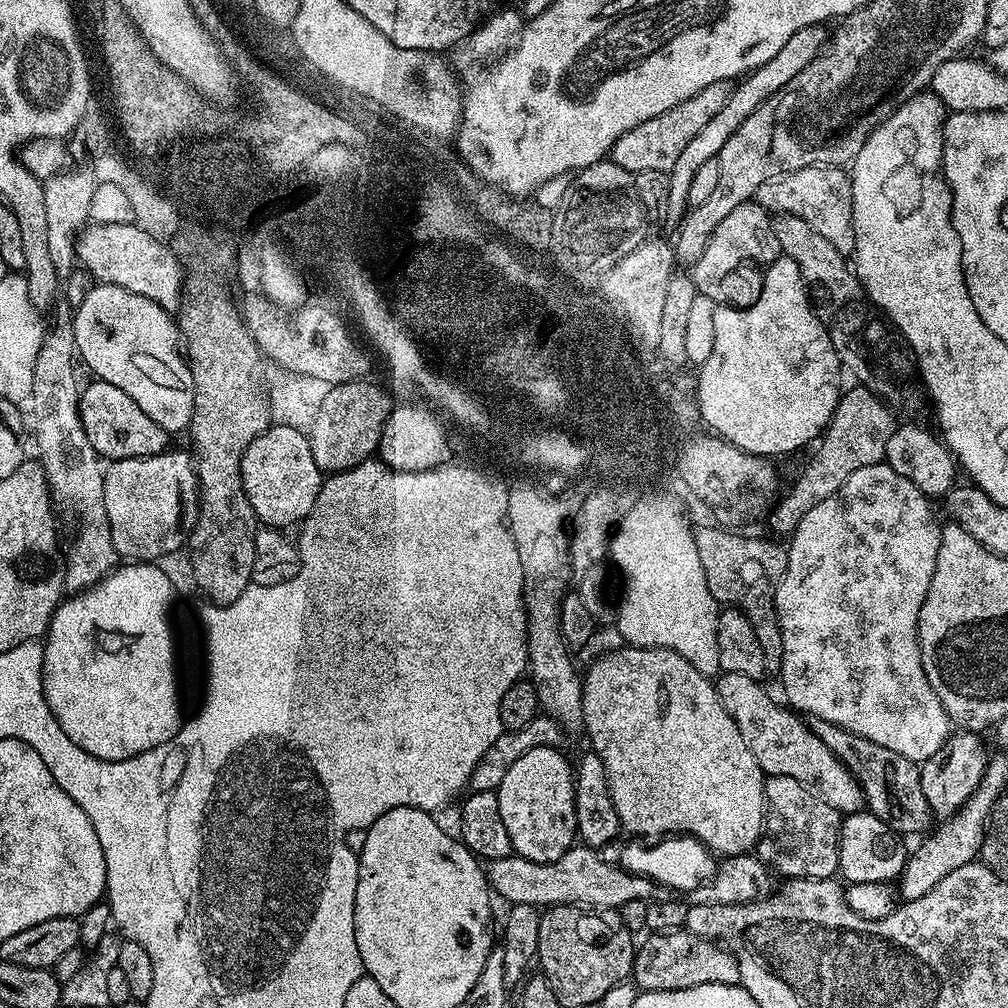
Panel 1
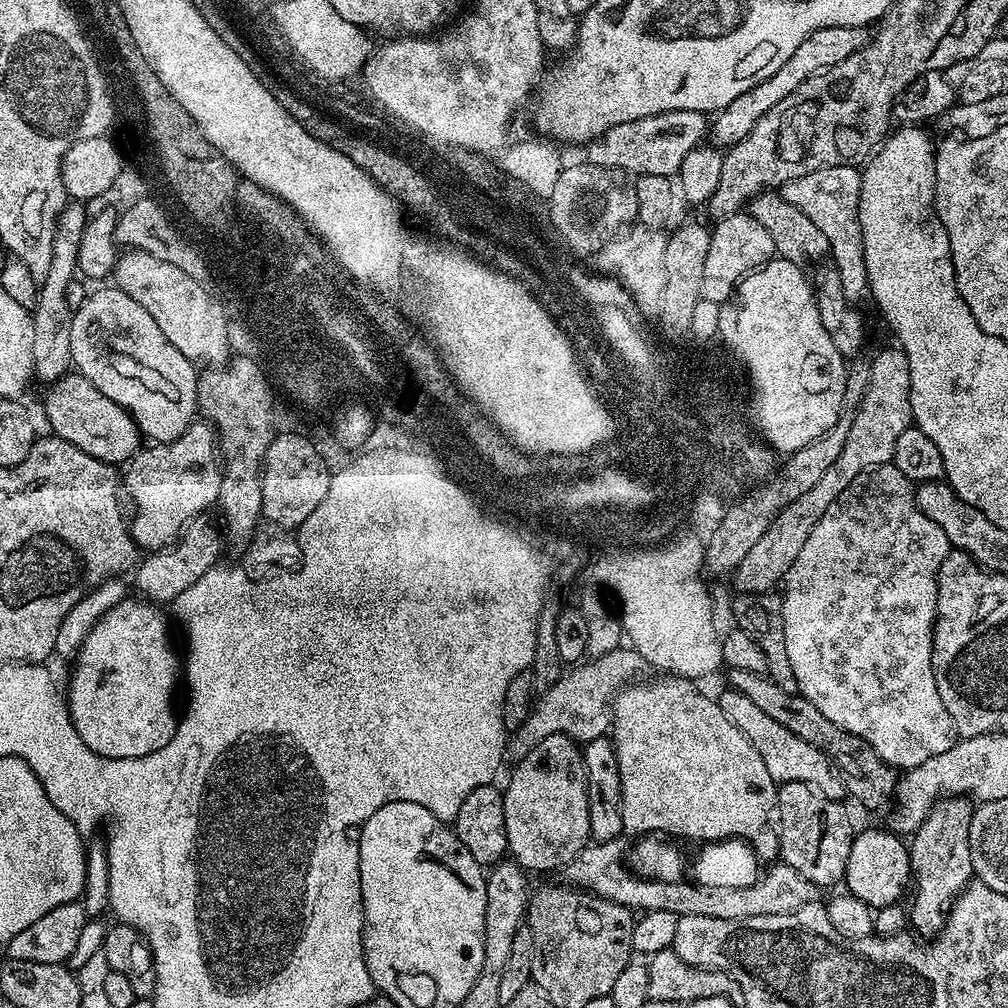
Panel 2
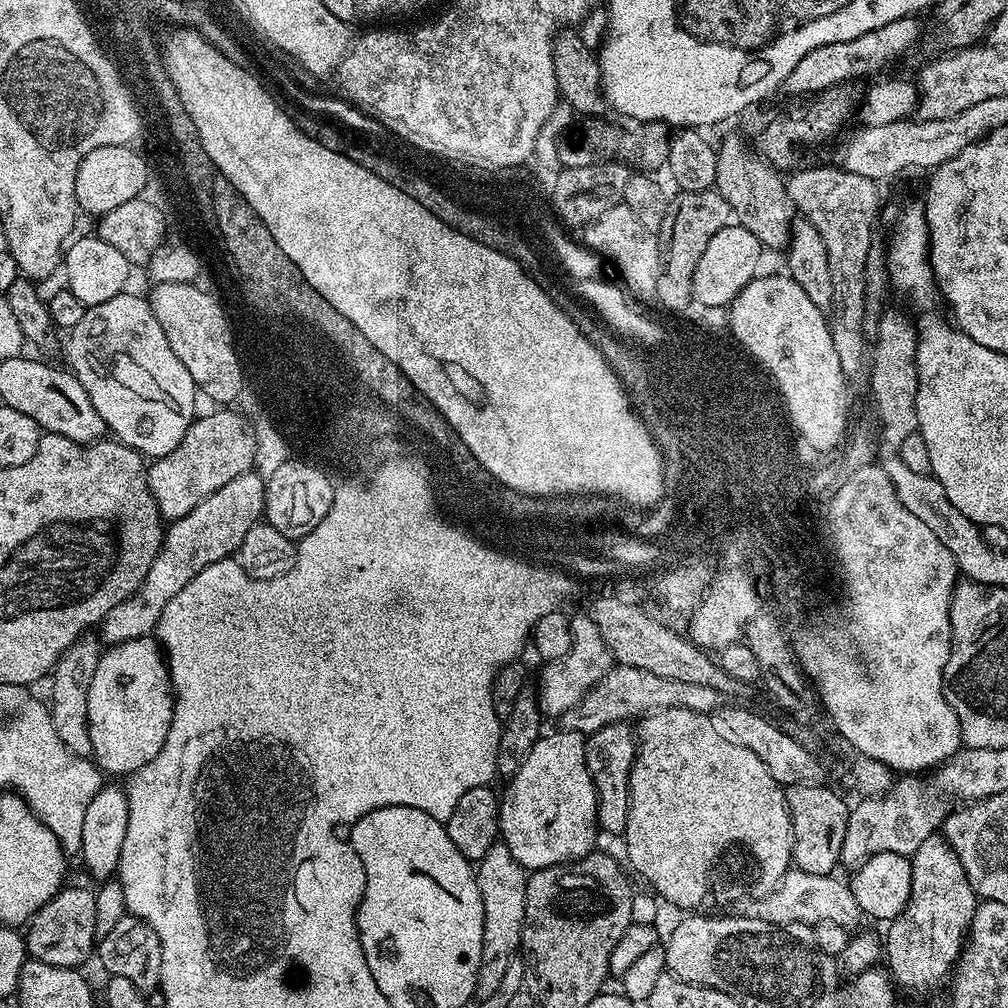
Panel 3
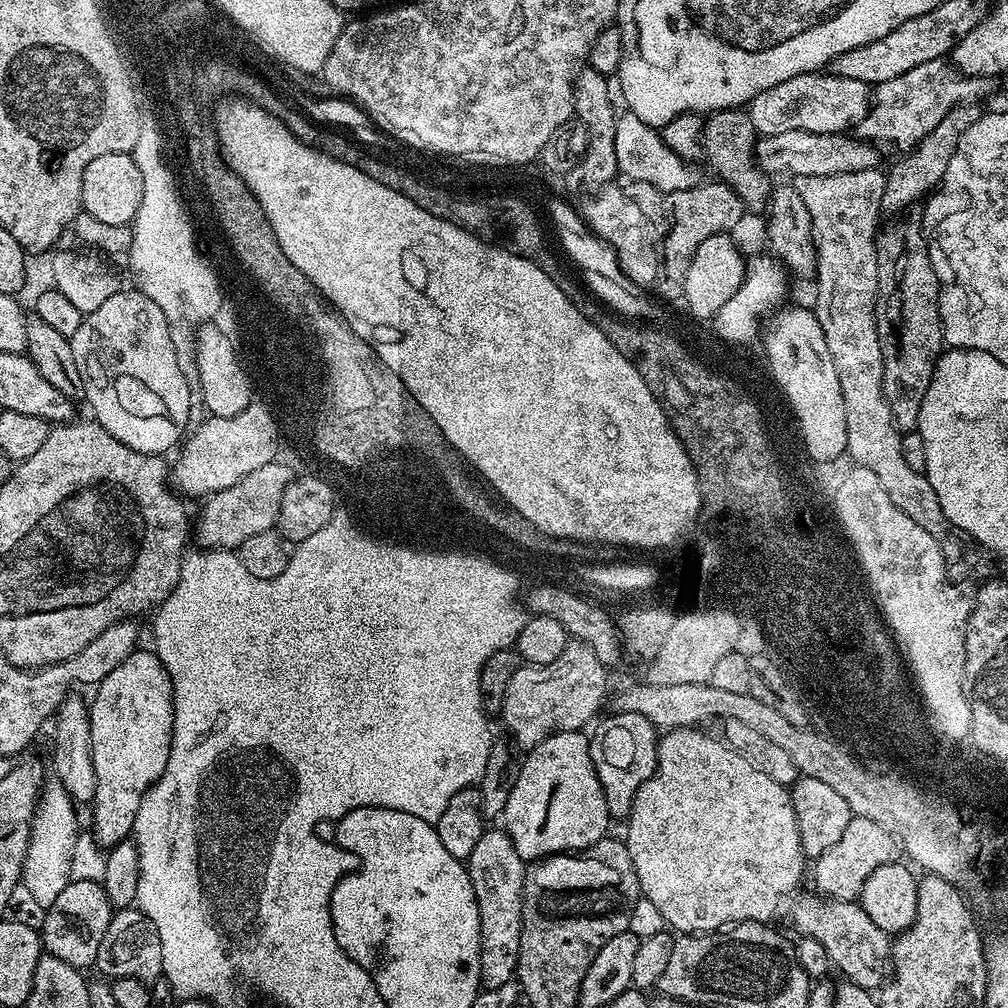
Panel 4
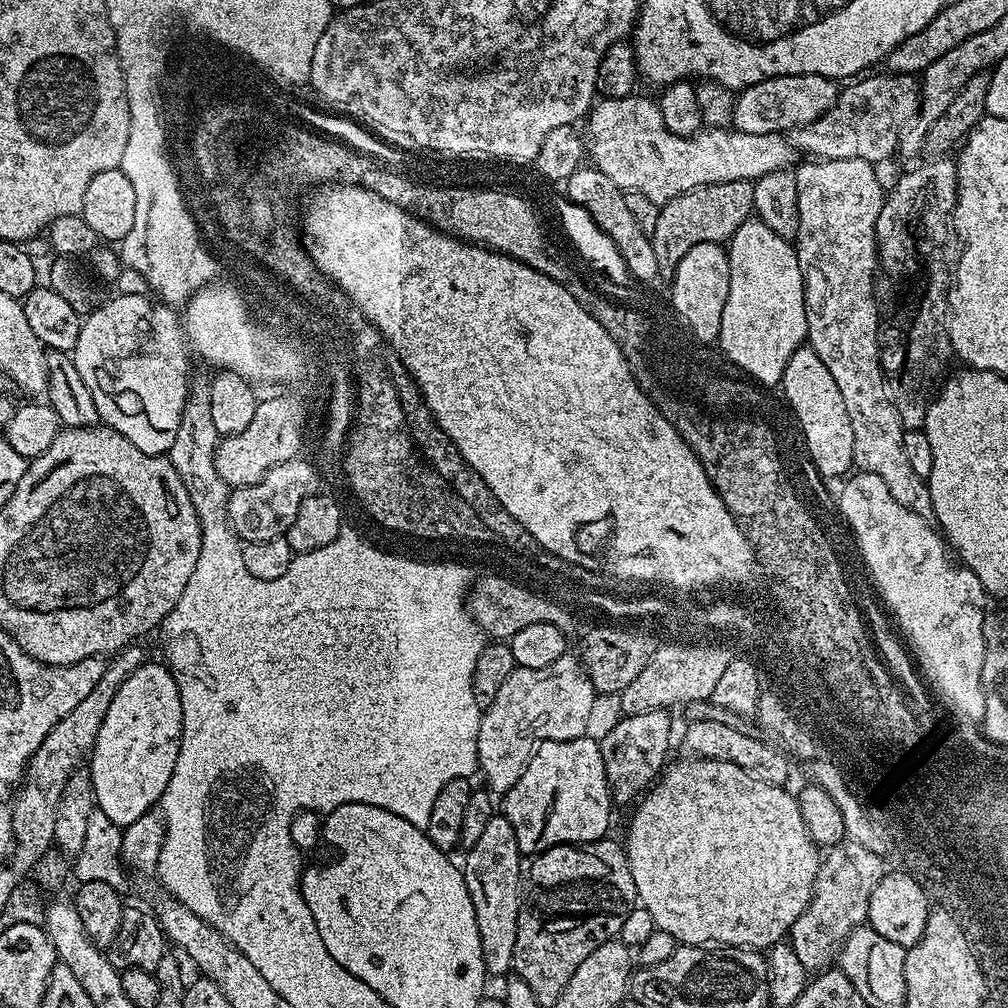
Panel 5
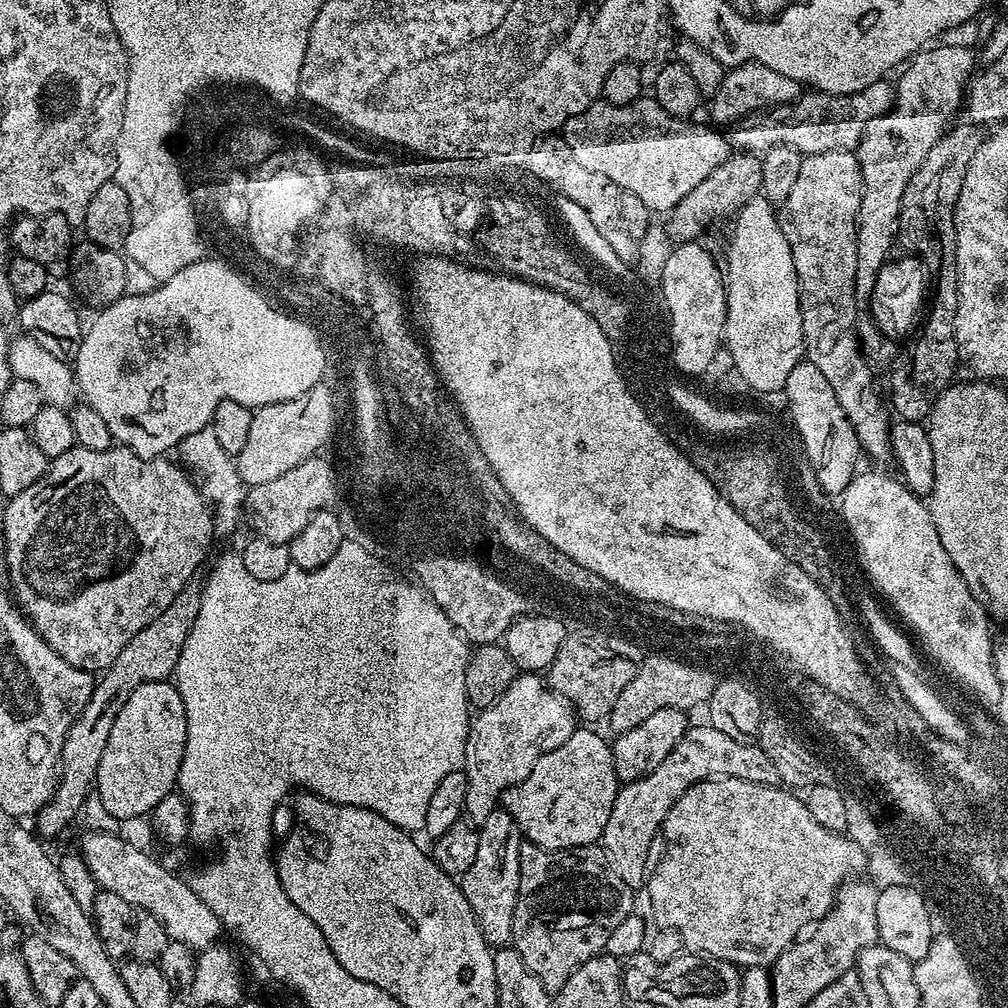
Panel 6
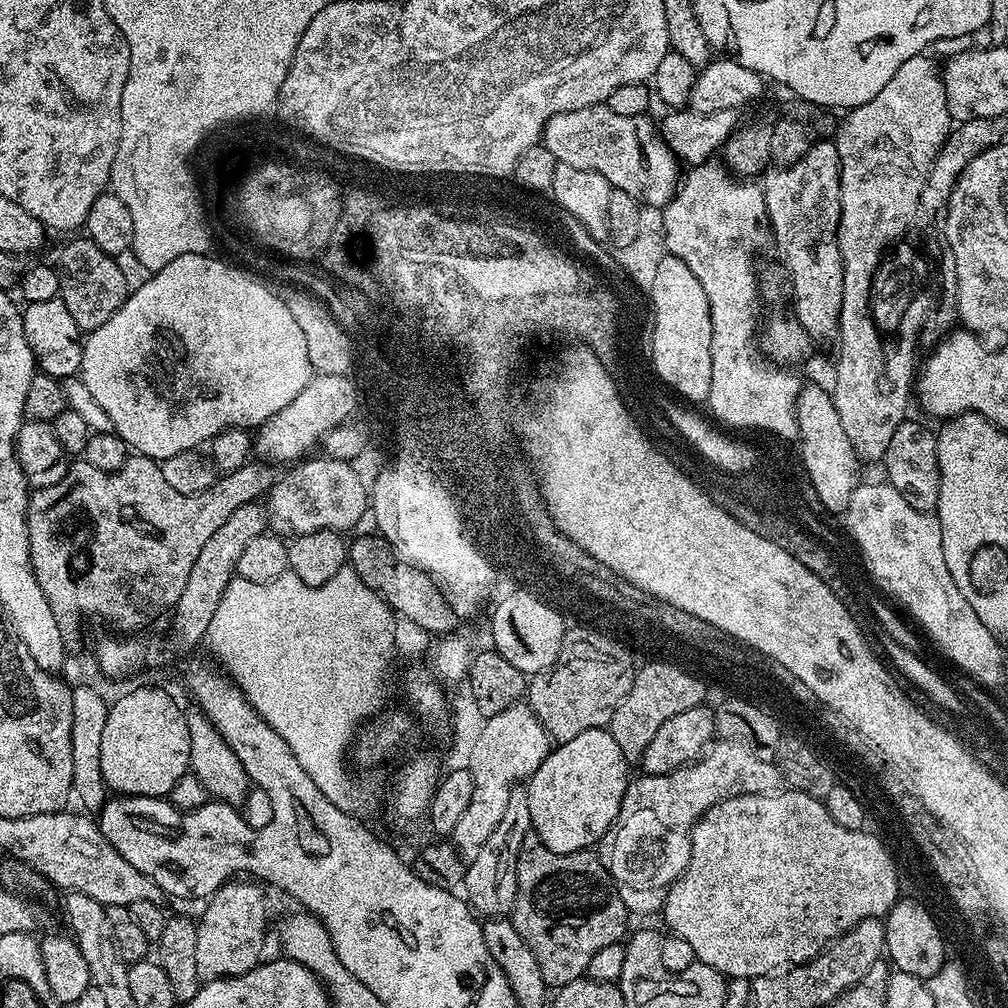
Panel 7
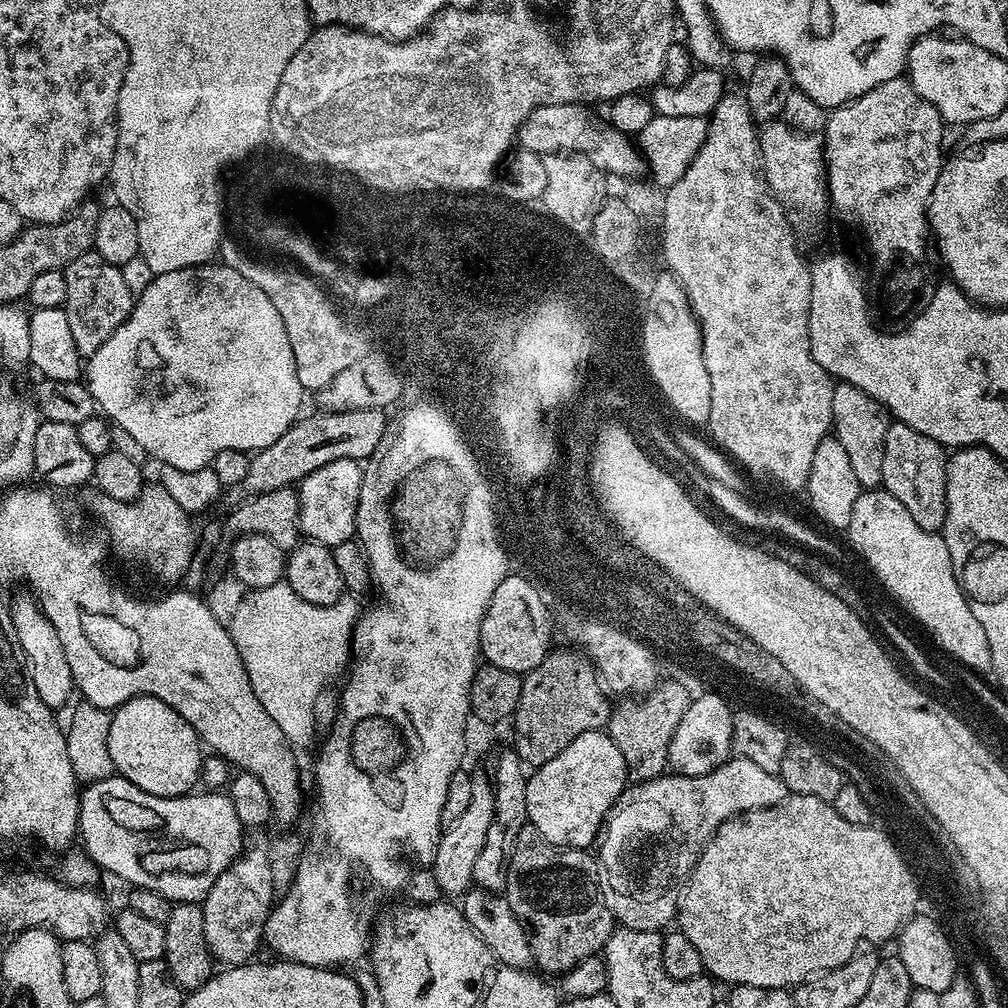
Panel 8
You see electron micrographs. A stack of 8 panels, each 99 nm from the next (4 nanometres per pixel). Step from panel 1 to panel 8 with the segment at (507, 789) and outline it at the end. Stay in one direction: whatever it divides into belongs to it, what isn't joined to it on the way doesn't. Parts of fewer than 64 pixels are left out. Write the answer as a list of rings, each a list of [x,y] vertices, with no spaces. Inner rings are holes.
[[[607,731],[578,734],[560,754],[537,767],[528,776],[528,785],[526,786],[528,823],[534,825],[543,840],[554,845],[557,850],[561,848],[587,849],[597,843],[608,819],[608,811],[614,806],[616,799],[624,793],[628,783],[628,771],[626,770],[626,762],[622,758],[622,750],[618,750],[618,746],[614,746]]]

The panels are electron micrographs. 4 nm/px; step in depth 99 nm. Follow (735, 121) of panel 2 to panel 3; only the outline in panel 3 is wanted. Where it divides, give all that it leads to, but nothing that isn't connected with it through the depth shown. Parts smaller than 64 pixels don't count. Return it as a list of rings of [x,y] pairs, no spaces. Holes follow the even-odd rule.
[[[904,16],[867,34],[859,35],[858,38],[847,42],[827,43],[826,46],[810,51],[783,80],[781,91],[788,96],[806,96],[810,92],[819,94],[828,88],[849,83],[848,80],[852,78],[862,78],[880,71],[904,55],[917,42],[920,36],[917,20],[919,19],[914,16]]]

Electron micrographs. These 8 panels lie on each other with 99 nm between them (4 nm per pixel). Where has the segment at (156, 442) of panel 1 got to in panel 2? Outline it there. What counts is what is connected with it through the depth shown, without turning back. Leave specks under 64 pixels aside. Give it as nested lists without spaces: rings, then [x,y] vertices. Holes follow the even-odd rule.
[[[69,374],[49,388],[52,389],[44,396],[44,416],[55,435],[113,466],[123,465],[140,451],[142,433],[136,419],[131,412],[118,406],[118,402],[110,402],[106,394],[96,389],[94,382],[79,374]]]

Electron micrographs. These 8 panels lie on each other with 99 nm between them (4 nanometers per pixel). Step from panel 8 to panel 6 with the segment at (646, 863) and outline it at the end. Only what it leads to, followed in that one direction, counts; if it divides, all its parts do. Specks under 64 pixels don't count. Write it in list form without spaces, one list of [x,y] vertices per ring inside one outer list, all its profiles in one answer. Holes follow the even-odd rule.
[[[701,722],[693,723],[684,731],[684,737],[676,743],[674,750],[662,758],[662,762],[649,776],[621,783],[617,787],[610,818],[606,818],[602,847],[614,870],[629,888],[636,890],[639,884],[641,887],[645,883],[644,859],[656,836],[658,840],[658,833],[674,802],[688,788],[703,780],[714,780],[717,776],[733,776],[755,784],[780,784],[780,775],[774,762],[759,745],[730,738],[730,734],[722,734],[722,730],[713,724]]]

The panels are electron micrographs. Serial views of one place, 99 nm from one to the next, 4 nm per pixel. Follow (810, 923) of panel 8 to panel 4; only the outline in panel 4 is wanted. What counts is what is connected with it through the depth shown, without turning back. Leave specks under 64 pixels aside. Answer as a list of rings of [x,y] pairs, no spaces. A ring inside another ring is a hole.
[[[693,726],[690,728],[674,728],[665,731],[659,737],[656,746],[656,774],[651,776],[638,790],[634,798],[634,806],[626,821],[628,827],[628,852],[626,858],[634,866],[638,874],[640,891],[643,899],[654,902],[662,914],[665,925],[676,934],[703,934],[719,932],[729,926],[747,924],[749,922],[772,922],[780,903],[795,890],[804,876],[806,857],[800,849],[798,838],[798,822],[794,818],[791,791],[785,785],[774,782],[762,770],[747,760],[741,752],[729,748],[722,740],[707,736],[704,730]]]

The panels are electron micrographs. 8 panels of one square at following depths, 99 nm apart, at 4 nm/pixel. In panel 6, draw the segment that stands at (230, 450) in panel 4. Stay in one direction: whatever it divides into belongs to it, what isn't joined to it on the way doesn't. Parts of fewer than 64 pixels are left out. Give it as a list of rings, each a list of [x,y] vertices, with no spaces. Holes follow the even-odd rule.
[[[321,382],[306,390],[306,394],[298,394],[298,398],[267,404],[253,411],[250,438],[246,438],[246,446],[242,446],[242,450],[234,457],[236,469],[245,485],[270,482],[278,478],[278,474],[294,470],[294,466],[313,459],[331,436],[333,439],[334,425],[338,420],[338,404],[333,389],[326,385]]]

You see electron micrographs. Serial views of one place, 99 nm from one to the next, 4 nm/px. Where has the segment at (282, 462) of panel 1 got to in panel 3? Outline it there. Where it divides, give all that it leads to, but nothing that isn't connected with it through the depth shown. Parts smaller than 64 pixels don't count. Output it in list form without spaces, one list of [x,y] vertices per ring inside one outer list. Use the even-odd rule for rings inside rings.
[[[291,458],[271,469],[264,485],[264,516],[267,523],[273,524],[289,538],[299,538],[308,533],[314,525],[322,522],[322,518],[326,518],[332,505],[333,477],[331,480],[323,472],[323,467],[304,460]]]

